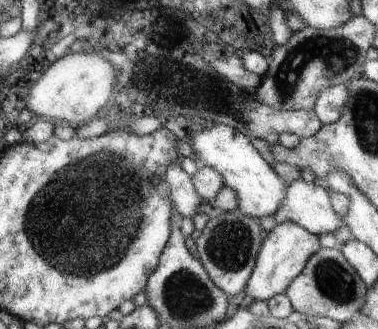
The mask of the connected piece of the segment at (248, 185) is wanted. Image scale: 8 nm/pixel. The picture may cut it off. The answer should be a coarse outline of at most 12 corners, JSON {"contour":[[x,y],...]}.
{"contour":[[213,124],[192,151],[238,191],[242,213],[278,213],[288,183],[246,135]]}

